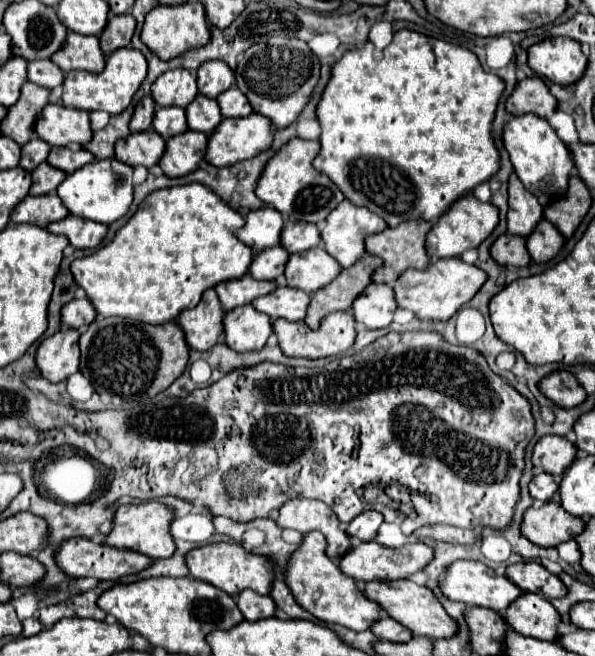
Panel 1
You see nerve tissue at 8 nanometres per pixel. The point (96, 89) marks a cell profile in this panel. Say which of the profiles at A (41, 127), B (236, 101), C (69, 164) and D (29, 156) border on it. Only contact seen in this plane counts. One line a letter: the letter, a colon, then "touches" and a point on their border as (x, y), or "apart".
A: touches (74, 108)
B: apart
C: apart
D: apart

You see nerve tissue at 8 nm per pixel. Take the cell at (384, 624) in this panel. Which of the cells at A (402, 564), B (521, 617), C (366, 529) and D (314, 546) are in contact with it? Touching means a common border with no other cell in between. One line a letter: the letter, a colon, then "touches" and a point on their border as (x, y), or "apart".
A: apart
B: apart
C: apart
D: touches (375, 621)

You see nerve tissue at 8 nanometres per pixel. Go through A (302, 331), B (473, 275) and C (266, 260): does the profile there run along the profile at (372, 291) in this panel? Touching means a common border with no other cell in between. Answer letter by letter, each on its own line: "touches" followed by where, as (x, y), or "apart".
A: touches (354, 318)
B: touches (394, 293)
C: apart

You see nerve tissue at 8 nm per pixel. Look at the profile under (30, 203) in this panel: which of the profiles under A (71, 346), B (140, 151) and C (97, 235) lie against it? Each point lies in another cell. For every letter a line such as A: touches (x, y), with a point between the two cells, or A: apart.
A: apart
B: apart
C: touches (58, 221)

